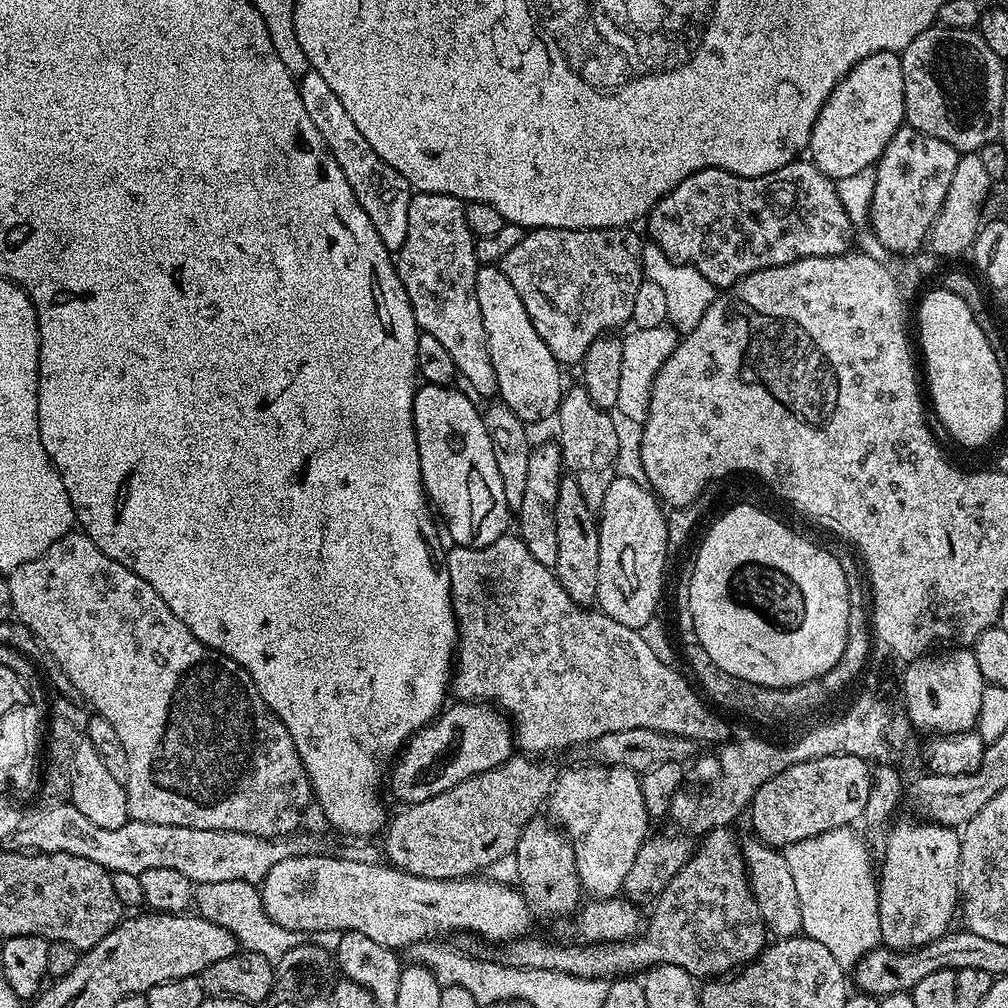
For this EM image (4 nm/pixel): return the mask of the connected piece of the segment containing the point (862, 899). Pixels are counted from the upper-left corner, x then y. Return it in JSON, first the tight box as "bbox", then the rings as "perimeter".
{"bbox":[783,827,881,970],"perimeter":[[[847,827],[835,828],[820,836],[811,836],[787,845],[783,849],[784,857],[794,877],[794,887],[798,890],[798,906],[802,906],[803,935],[822,942],[830,954],[846,970],[855,969],[868,952],[878,948],[881,943],[878,926],[878,880],[874,875],[874,864],[868,861],[868,850],[863,842]]]}

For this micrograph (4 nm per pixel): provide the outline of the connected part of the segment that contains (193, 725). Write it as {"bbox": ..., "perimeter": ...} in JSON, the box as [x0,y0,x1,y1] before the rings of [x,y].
{"bbox":[6,530,314,838],"perimeter":[[[80,530],[67,532],[53,542],[50,550],[7,573],[6,579],[15,619],[26,625],[43,642],[46,650],[50,650],[54,662],[58,662],[66,678],[70,678],[70,682],[78,686],[87,707],[95,715],[106,718],[106,722],[110,722],[110,726],[114,726],[114,731],[118,733],[118,742],[122,750],[126,750],[126,759],[130,762],[130,778],[126,787],[128,814],[131,819],[202,830],[230,830],[261,838],[290,836],[299,829],[296,827],[304,816],[304,807],[308,803],[311,805],[314,797],[312,784],[308,781],[308,771],[298,758],[298,750],[294,746],[294,738],[290,738],[290,730],[286,730],[284,723],[268,709],[247,670],[238,666],[238,662],[234,662],[229,656],[215,652],[213,648],[206,647],[201,640],[194,638],[194,634],[173,614],[170,606],[166,606],[166,602],[158,598],[150,582],[138,578],[138,574],[134,574],[126,566],[114,562],[114,558],[102,554],[102,550],[98,550],[90,537]]]}

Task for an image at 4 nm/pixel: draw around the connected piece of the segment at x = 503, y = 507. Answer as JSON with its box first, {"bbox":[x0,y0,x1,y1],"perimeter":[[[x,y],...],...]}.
{"bbox":[412,383,510,548],"perimeter":[[[421,383],[412,407],[420,481],[438,516],[440,511],[439,519],[442,524],[444,519],[452,535],[451,543],[462,548],[490,546],[490,542],[509,531],[510,509],[498,475],[498,462],[494,462],[490,434],[486,434],[484,417],[476,406],[454,386]]]}

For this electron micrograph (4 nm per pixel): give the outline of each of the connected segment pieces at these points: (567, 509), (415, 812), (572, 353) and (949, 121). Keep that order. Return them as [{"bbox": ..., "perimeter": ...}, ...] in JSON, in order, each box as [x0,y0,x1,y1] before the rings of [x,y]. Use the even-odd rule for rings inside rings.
[{"bbox":[554,478,600,606],"perimeter":[[[571,478],[561,479],[556,499],[556,533],[558,556],[554,567],[562,590],[577,606],[596,604],[598,590],[598,554],[600,553],[600,526],[595,513],[578,490],[578,482]]]},{"bbox":[383,754,558,880],"perimeter":[[[514,754],[508,759],[508,761],[502,765],[497,766],[494,769],[483,769],[477,776],[472,776],[468,780],[462,781],[462,783],[454,786],[450,790],[446,790],[442,794],[438,794],[434,798],[426,798],[425,801],[418,802],[417,804],[409,804],[402,808],[402,812],[392,821],[387,823],[384,836],[384,856],[383,859],[387,861],[389,865],[397,868],[402,868],[404,871],[414,874],[415,876],[421,876],[422,878],[430,878],[431,880],[458,880],[461,878],[471,877],[479,870],[486,870],[490,865],[503,856],[515,853],[516,843],[518,838],[522,834],[522,830],[526,827],[530,821],[537,815],[536,812],[536,796],[547,797],[551,793],[552,786],[556,782],[558,775],[558,768],[555,768],[552,764],[539,764],[539,759],[533,758],[528,754]]]},{"bbox":[502,227,646,366],"perimeter":[[[631,227],[626,228],[533,228],[525,231],[522,242],[518,242],[518,246],[514,246],[514,250],[510,250],[510,254],[506,254],[506,258],[502,262],[502,267],[506,278],[510,278],[510,286],[514,286],[518,298],[522,298],[522,306],[526,306],[526,314],[530,314],[530,322],[534,322],[534,330],[538,330],[538,338],[542,338],[542,342],[546,342],[546,346],[550,350],[550,354],[554,354],[557,364],[561,366],[579,365],[584,359],[586,350],[590,346],[590,342],[594,342],[605,334],[615,333],[616,328],[626,325],[632,319],[632,311],[634,310],[634,297],[636,297],[638,286],[646,279],[644,275],[644,257],[642,255],[642,240],[632,233]]]},{"bbox":[899,26,1006,154],"perimeter":[[[933,26],[922,30],[910,46],[906,46],[903,52],[899,53],[900,65],[902,66],[902,86],[904,87],[904,118],[911,127],[917,128],[922,134],[930,134],[934,138],[942,138],[942,142],[950,142],[956,151],[963,154],[966,152],[979,152],[982,145],[995,141],[1000,134],[1000,115],[1002,114],[1002,86],[1006,82],[1004,76],[1005,61],[1001,60],[990,46],[980,37],[979,31],[971,28],[946,28],[943,26]]]}]

